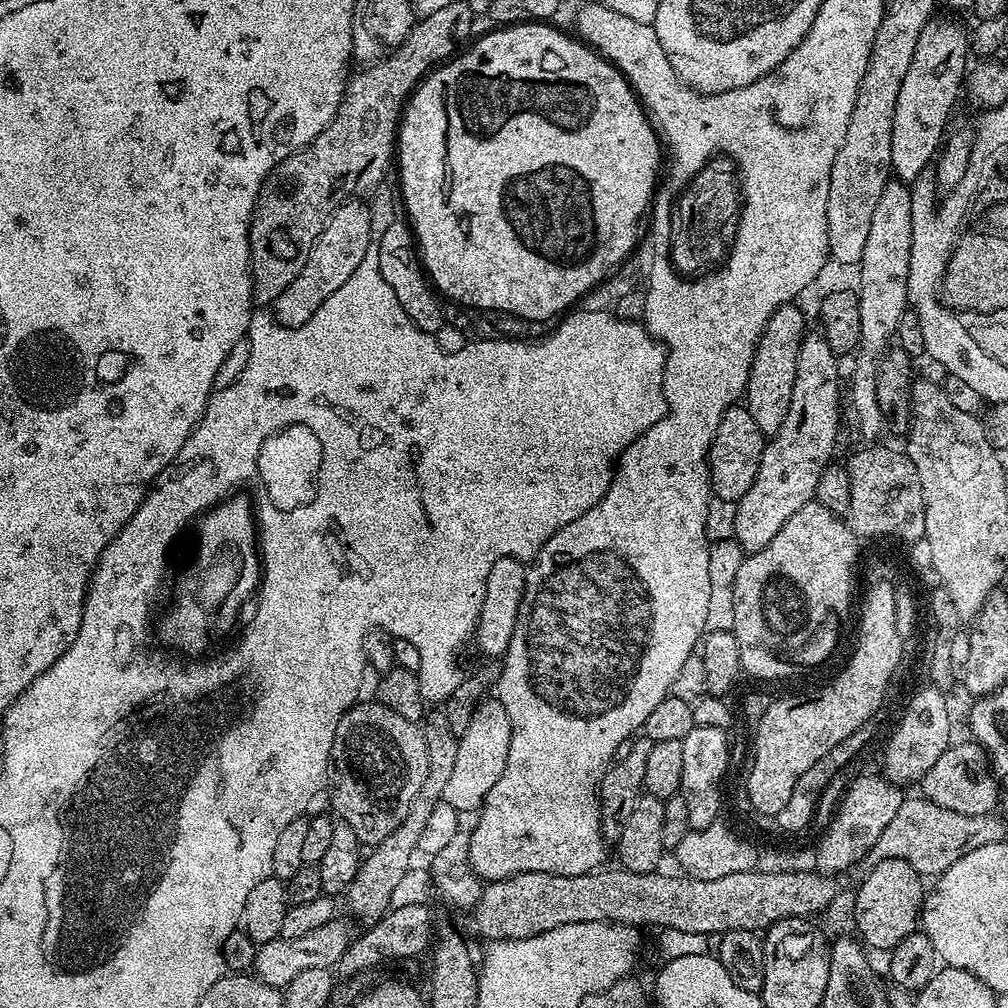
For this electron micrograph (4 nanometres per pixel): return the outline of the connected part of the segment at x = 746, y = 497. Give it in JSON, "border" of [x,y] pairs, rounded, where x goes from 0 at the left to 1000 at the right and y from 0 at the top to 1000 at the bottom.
{"border":[[[803,328],[792,351],[788,392],[784,395],[784,407],[780,407],[780,419],[776,419],[769,433],[759,439],[752,470],[744,486],[740,486],[740,490],[736,490],[736,494],[729,497],[727,533],[735,544],[755,544],[760,538],[764,538],[764,534],[768,534],[768,530],[772,530],[772,526],[776,526],[776,522],[780,522],[784,513],[796,506],[796,502],[810,495],[812,476],[826,455],[825,447],[829,444],[829,408],[832,405],[834,408],[835,405],[835,377],[833,381],[833,365],[829,361],[832,361],[831,355],[823,347],[819,335],[813,328]]]}

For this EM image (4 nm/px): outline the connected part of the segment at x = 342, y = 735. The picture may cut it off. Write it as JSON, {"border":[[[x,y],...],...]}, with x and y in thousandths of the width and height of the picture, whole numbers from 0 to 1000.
{"border":[[[376,696],[361,697],[350,697],[335,716],[327,755],[327,782],[329,778],[329,798],[334,806],[332,809],[337,809],[336,813],[345,817],[347,823],[351,823],[358,837],[372,839],[391,827],[395,819],[399,819],[411,792],[415,792],[415,784],[419,784],[419,776],[423,776],[425,749],[421,724],[414,715],[399,712],[399,708],[391,708],[391,704]]]}

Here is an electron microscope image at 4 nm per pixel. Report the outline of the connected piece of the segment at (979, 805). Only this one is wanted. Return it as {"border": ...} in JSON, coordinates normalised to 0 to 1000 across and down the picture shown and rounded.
{"border":[[[959,736],[960,738],[945,737],[919,764],[915,775],[916,793],[927,796],[938,804],[946,804],[950,808],[974,808],[983,807],[990,798],[990,775],[978,761],[978,750],[971,738]]]}

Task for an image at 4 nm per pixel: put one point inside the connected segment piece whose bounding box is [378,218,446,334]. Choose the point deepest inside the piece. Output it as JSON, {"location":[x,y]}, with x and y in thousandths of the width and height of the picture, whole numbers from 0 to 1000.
{"location":[395,256]}

